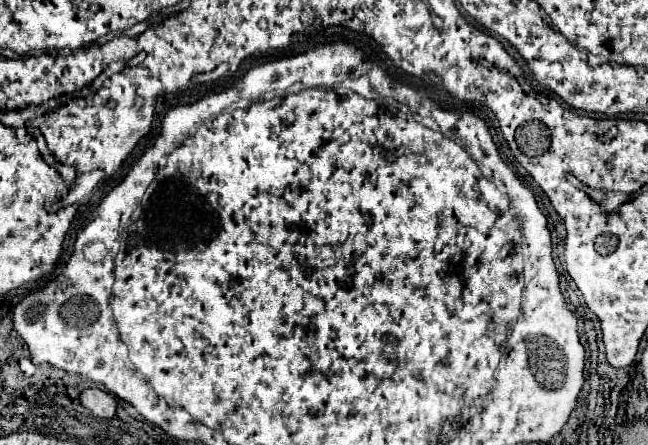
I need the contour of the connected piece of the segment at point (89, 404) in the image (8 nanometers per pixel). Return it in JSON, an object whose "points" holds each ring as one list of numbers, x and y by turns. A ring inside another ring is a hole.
{"points":[[87,388,81,394,81,404,93,412,93,416,99,418,113,418,115,410,117,410,117,400,115,396,111,396,109,392,103,392,99,388]]}

